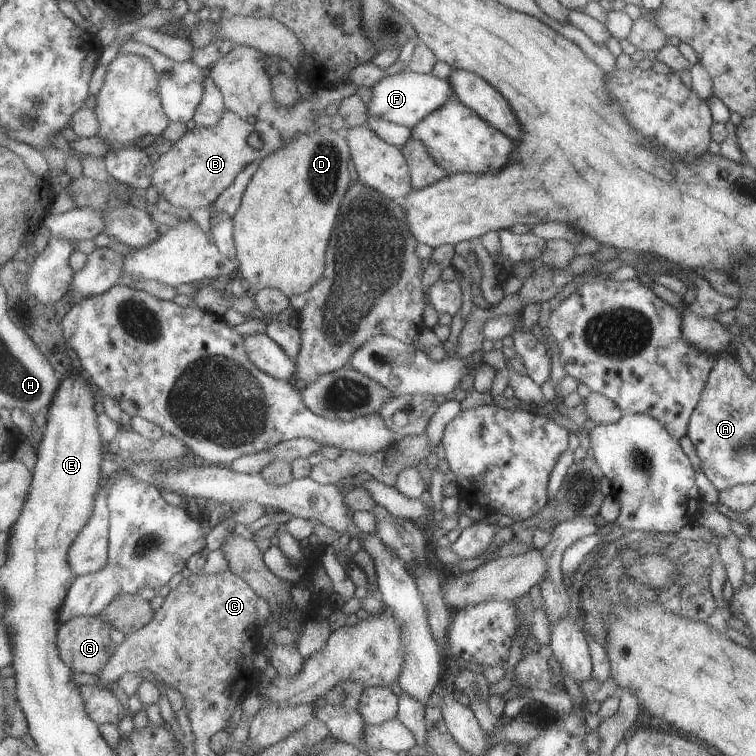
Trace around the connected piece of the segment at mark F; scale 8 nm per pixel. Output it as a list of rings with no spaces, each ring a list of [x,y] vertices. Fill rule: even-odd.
[[[409,67],[396,75],[384,78],[372,90],[374,90],[374,100],[368,106],[369,118],[380,116],[384,120],[406,125],[410,128],[416,128],[432,112],[440,110],[442,104],[446,104],[450,98],[456,97],[452,86],[448,84],[448,79],[442,80],[432,73],[417,73]]]

